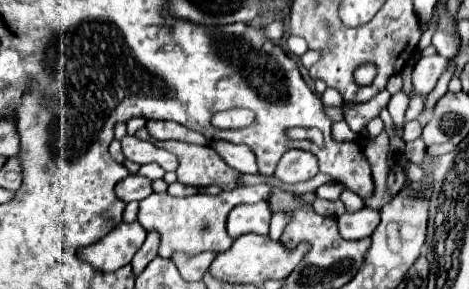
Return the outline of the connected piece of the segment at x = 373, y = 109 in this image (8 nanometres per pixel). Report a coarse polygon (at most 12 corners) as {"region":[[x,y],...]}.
{"region":[[383,89],[371,101],[347,107],[345,121],[359,133],[391,99]]}

